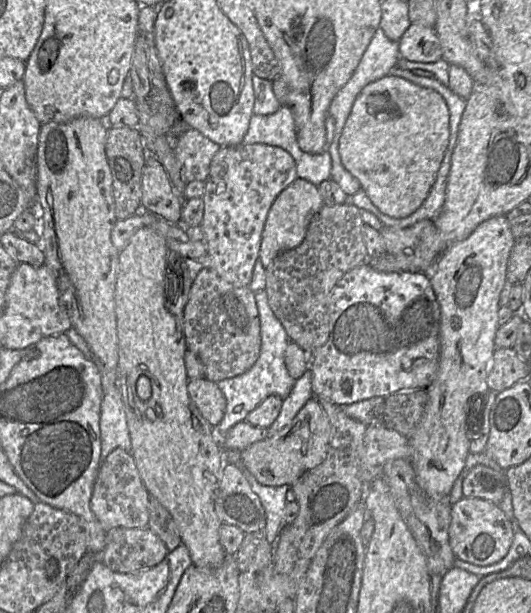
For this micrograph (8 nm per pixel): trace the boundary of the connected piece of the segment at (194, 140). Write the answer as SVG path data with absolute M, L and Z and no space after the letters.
M188 127L172 142L183 182L185 184L193 180L205 182L211 160L221 146L192 127Z

